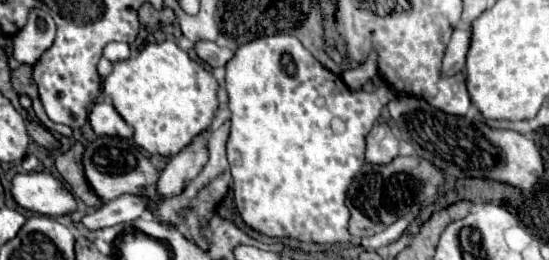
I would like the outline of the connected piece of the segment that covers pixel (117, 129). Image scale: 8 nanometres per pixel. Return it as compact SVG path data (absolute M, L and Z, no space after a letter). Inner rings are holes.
M96 103L90 111L90 125L98 135L118 135L124 139L132 139L132 127L120 117L120 113L110 103Z

